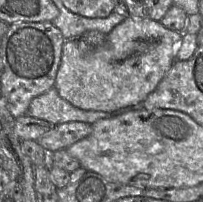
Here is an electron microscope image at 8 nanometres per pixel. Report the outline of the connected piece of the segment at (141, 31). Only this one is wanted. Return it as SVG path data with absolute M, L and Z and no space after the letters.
M126 17L99 48L93 49L78 39L66 40L54 89L82 110L111 112L143 102L176 61L183 34L165 28L159 21Z

